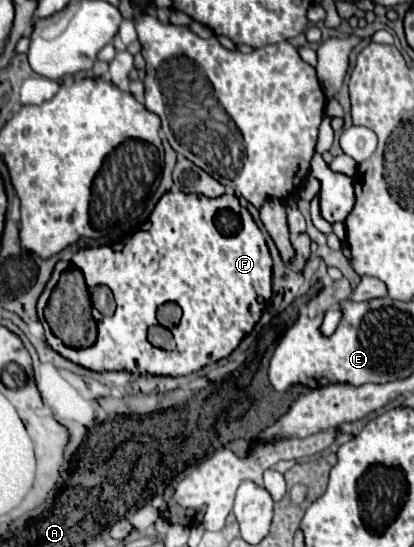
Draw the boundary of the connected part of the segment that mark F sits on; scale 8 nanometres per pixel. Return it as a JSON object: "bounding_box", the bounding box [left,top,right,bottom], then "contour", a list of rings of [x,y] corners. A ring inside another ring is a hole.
{"bounding_box":[36,192,272,376],"contour":[[[166,192],[158,204],[154,206],[146,228],[138,230],[122,248],[122,252],[114,252],[110,246],[86,247],[80,250],[80,256],[72,256],[72,264],[78,266],[85,278],[89,291],[98,284],[110,286],[116,298],[116,312],[110,318],[102,318],[98,322],[98,338],[88,348],[67,347],[54,336],[44,318],[44,309],[51,296],[51,288],[55,288],[63,272],[63,261],[59,261],[51,278],[40,295],[36,310],[44,327],[46,342],[64,358],[82,364],[84,368],[102,372],[102,370],[130,370],[134,374],[164,374],[164,376],[184,376],[198,372],[210,362],[218,362],[226,358],[240,340],[254,328],[260,320],[264,304],[272,296],[272,258],[266,246],[266,240],[256,226],[250,212],[240,206],[236,194],[226,192],[218,198],[206,198],[184,192]],[[164,302],[176,302],[182,308],[182,320],[176,326],[176,348],[162,350],[154,348],[146,332],[156,324],[156,308]]]}

